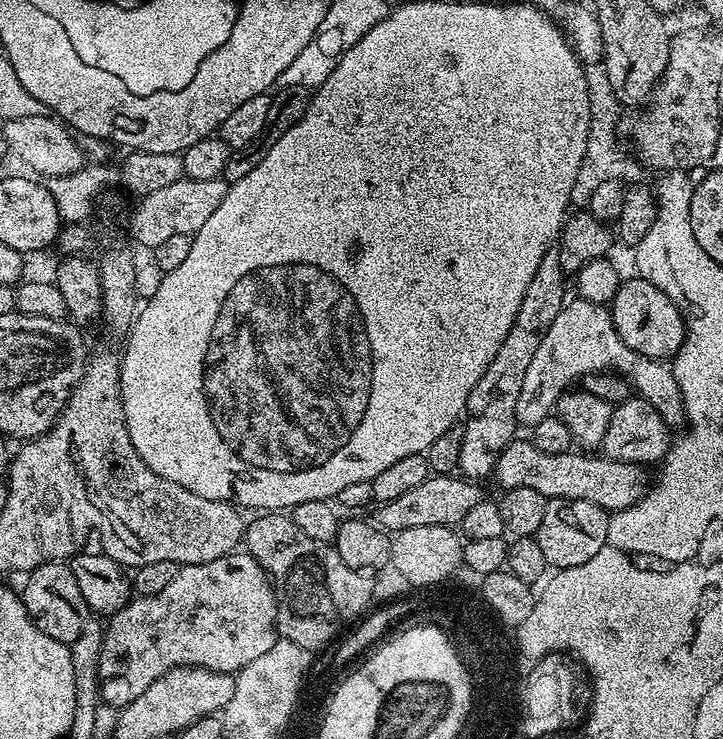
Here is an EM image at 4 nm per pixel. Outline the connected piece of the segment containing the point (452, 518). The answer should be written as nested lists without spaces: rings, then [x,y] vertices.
[[[456,474],[447,476],[429,475],[422,486],[414,486],[402,498],[394,498],[394,502],[379,505],[375,510],[374,520],[379,527],[389,534],[402,530],[415,530],[417,526],[453,526],[463,525],[466,514],[470,514],[473,506],[478,506],[482,498],[481,485],[474,480],[465,480]]]

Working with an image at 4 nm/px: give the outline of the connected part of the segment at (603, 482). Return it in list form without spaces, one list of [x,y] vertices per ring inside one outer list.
[[[517,438],[511,440],[506,450],[502,450],[498,456],[494,480],[504,490],[525,488],[538,490],[538,494],[547,496],[549,500],[594,502],[594,506],[611,514],[632,508],[641,500],[650,487],[650,476],[644,472],[647,471],[639,464],[609,460],[603,454],[585,454],[580,450],[566,454],[542,454],[542,450],[538,450],[531,439]]]

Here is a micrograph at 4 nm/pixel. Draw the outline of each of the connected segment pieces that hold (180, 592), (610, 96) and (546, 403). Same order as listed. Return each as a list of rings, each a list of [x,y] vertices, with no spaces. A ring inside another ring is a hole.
[[[237,550],[214,562],[185,564],[159,594],[136,596],[107,621],[100,655],[100,679],[107,682],[106,692],[124,696],[125,701],[138,698],[150,682],[175,668],[205,668],[215,672],[241,672],[254,658],[266,654],[278,638],[276,630],[276,590],[271,580],[247,551]]]
[[[603,63],[585,65],[584,77],[587,82],[587,94],[589,95],[590,122],[587,132],[587,155],[582,160],[582,167],[578,170],[578,177],[571,188],[570,206],[576,210],[585,209],[590,197],[595,193],[599,185],[614,180],[621,181],[626,172],[626,162],[620,156],[616,146],[616,124],[622,113],[622,106],[614,94],[610,78],[606,75]]]
[[[579,298],[569,299],[564,309],[550,322],[542,346],[534,354],[526,378],[522,378],[522,390],[518,393],[516,418],[521,425],[531,426],[542,422],[542,418],[553,415],[560,397],[573,387],[572,384],[597,372],[614,372],[624,377],[641,400],[650,402],[658,414],[668,423],[669,429],[685,423],[684,395],[680,381],[674,378],[671,367],[663,360],[651,360],[626,346],[612,325],[611,311],[603,304],[586,302]]]

